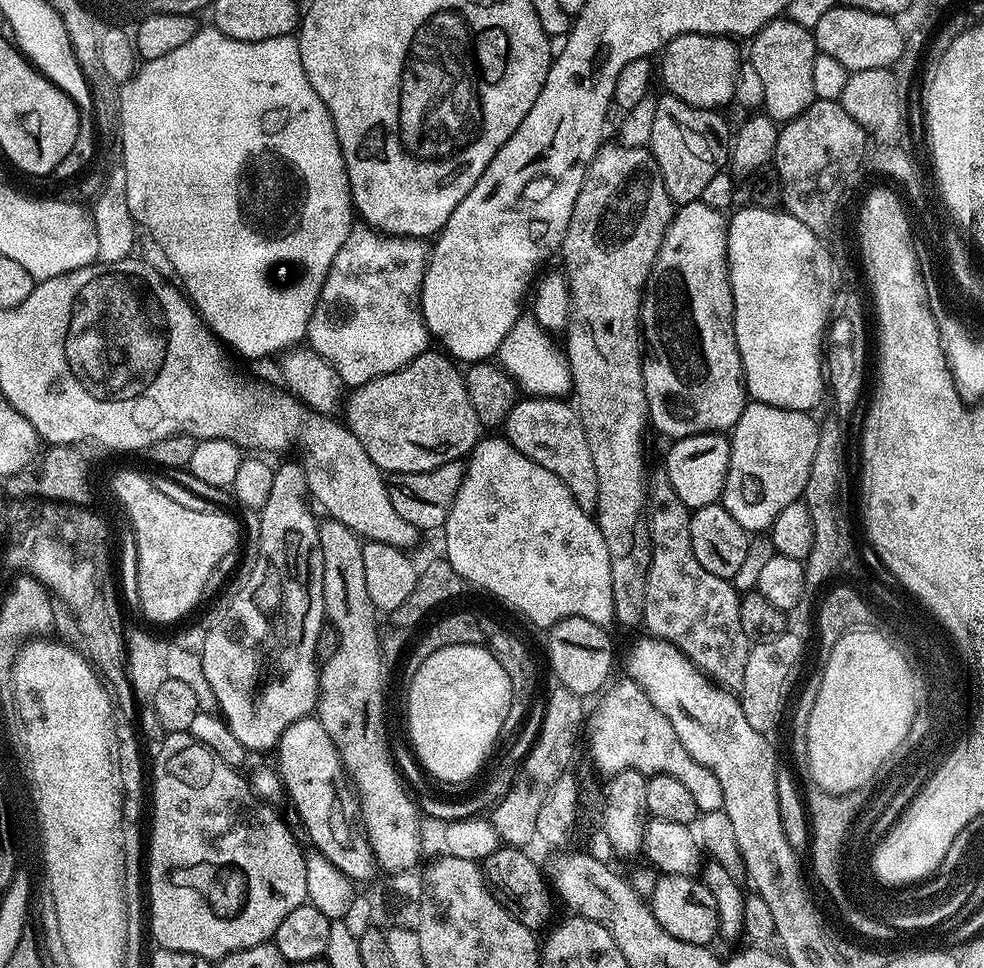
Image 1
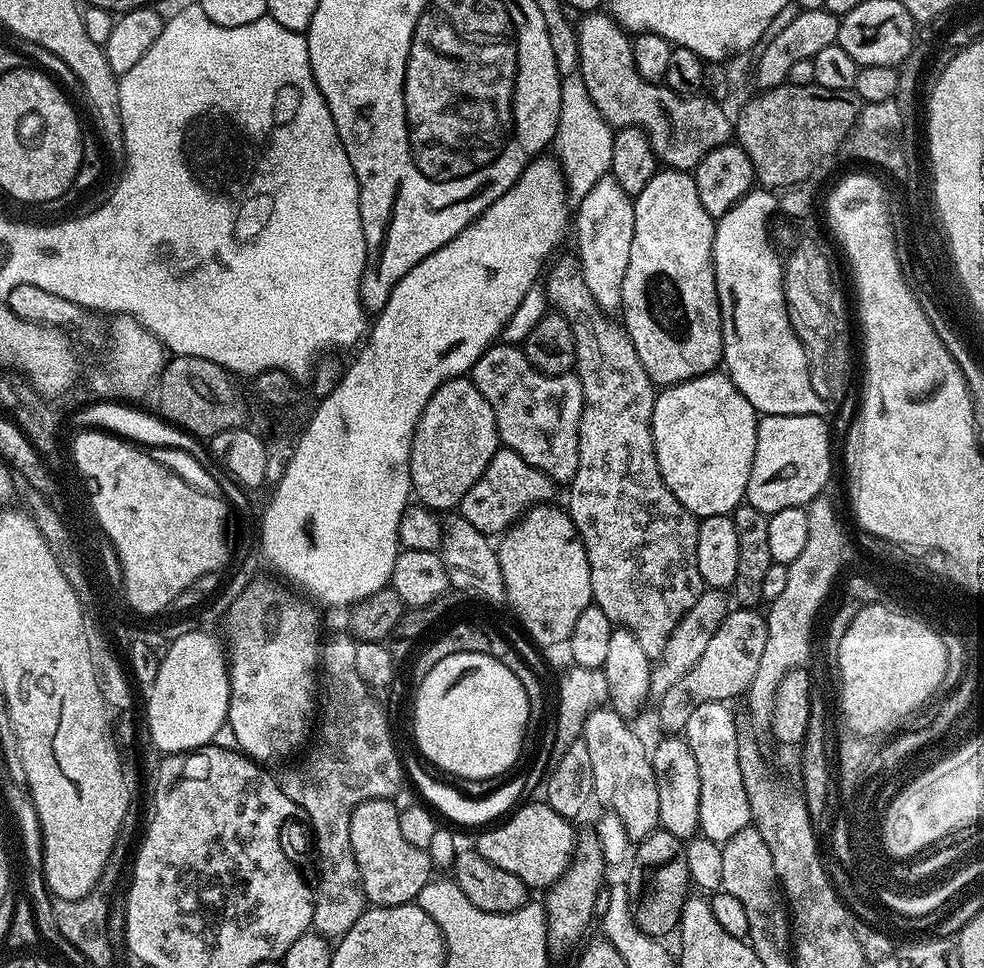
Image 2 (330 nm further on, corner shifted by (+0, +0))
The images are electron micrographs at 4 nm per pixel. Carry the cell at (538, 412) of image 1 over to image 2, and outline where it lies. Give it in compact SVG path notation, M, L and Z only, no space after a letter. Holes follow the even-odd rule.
M505 342L485 350L472 367L470 379L494 410L501 445L514 450L557 485L572 481L578 470L578 426L584 409L580 379L574 374L542 374L525 358L523 347Z

